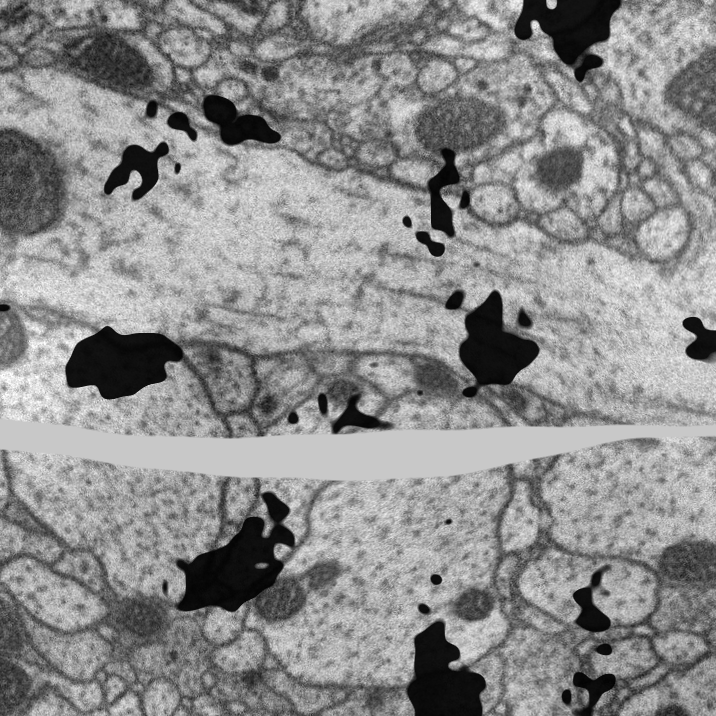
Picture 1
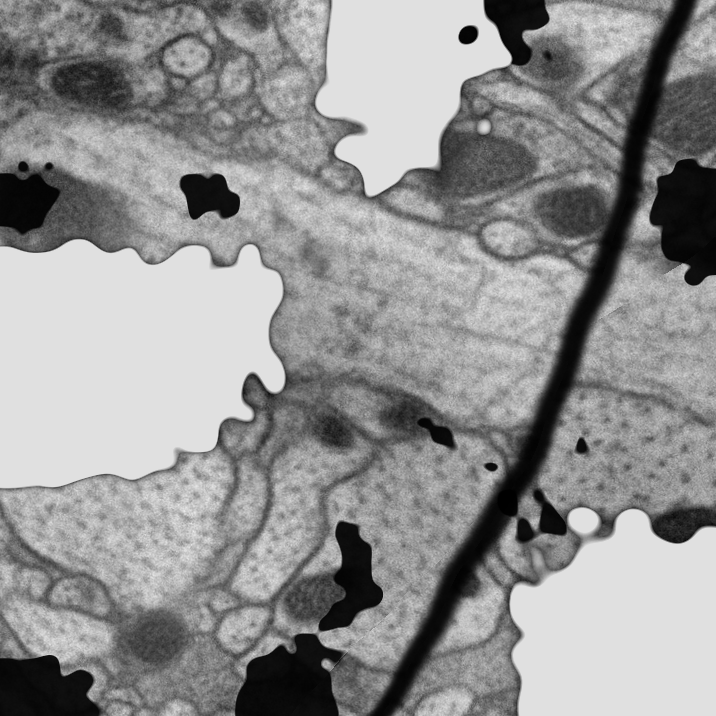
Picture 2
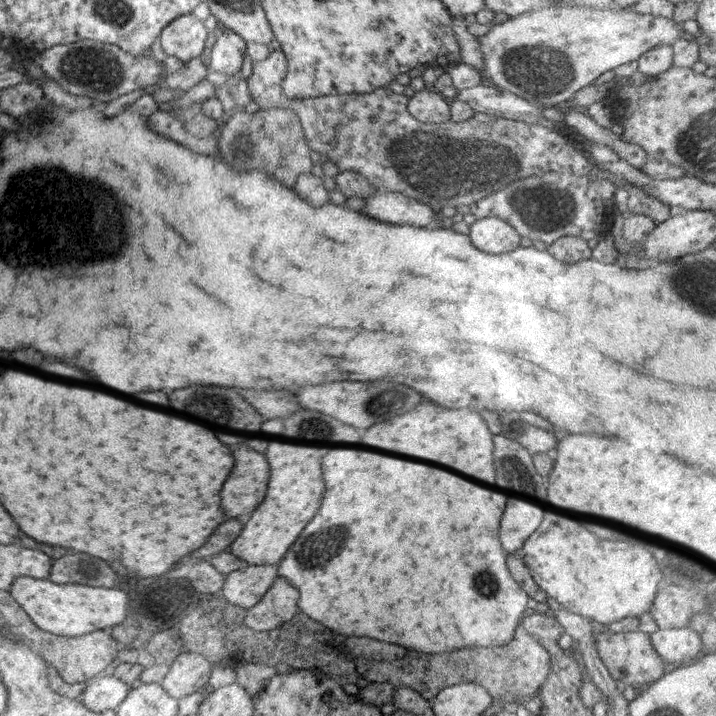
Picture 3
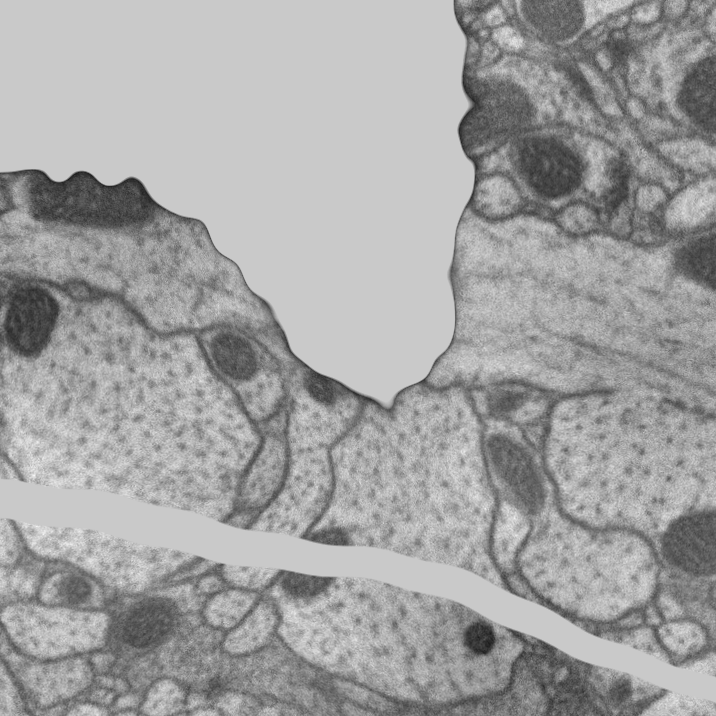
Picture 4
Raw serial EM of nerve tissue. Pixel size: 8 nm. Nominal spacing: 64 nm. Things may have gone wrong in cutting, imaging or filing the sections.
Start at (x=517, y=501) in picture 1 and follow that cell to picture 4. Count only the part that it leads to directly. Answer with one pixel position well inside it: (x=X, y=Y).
(x=511, y=525)

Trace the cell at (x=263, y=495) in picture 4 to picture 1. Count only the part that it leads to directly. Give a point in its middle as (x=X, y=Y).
(x=240, y=493)

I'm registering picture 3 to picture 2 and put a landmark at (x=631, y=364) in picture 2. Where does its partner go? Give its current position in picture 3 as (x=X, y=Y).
(x=648, y=420)

